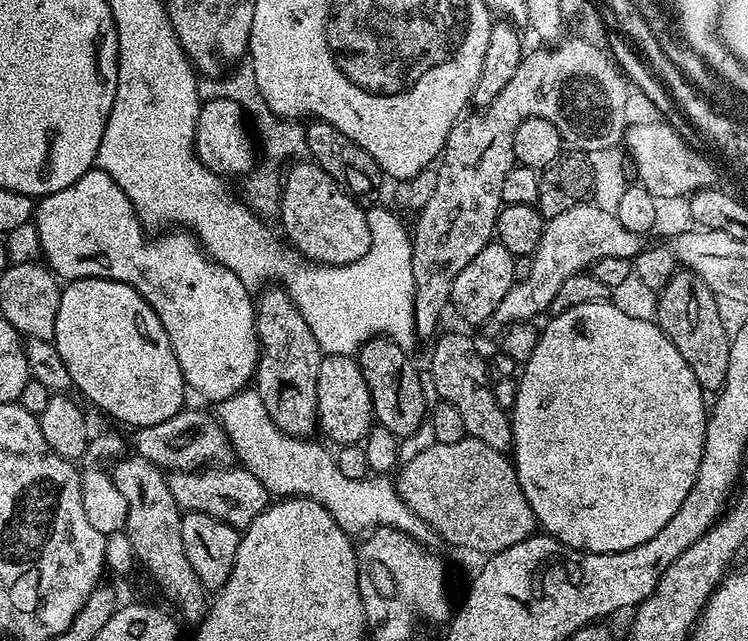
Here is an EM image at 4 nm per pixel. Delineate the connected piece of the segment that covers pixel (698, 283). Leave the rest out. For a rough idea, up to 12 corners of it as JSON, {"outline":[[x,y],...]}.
{"outline":[[678,270],[655,323],[705,393],[719,393],[732,341],[716,293]]}

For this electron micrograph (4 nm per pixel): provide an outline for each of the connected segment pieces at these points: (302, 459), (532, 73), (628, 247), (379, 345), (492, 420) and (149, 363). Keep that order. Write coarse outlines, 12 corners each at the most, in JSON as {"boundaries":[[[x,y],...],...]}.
{"boundaries":[[[245,390],[214,415],[273,497],[318,502],[351,536],[436,532],[389,477],[345,477],[315,439],[278,430]],[[579,38],[525,54],[457,120],[415,217],[414,326],[493,243],[514,133],[587,154],[630,124],[628,78]],[[593,202],[544,225],[530,278],[490,324],[545,315],[571,275],[602,258],[632,260],[641,233]],[[387,336],[358,353],[375,423],[414,434],[430,407],[418,368]],[[460,332],[437,335],[430,369],[439,399],[469,436],[511,453],[488,361]],[[63,285],[75,391],[135,430],[185,407],[168,331],[136,288]]]}

